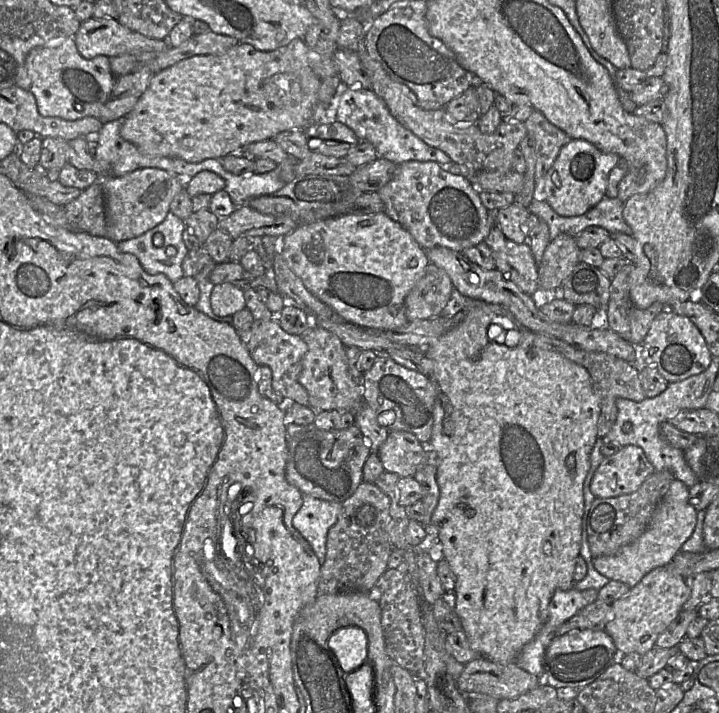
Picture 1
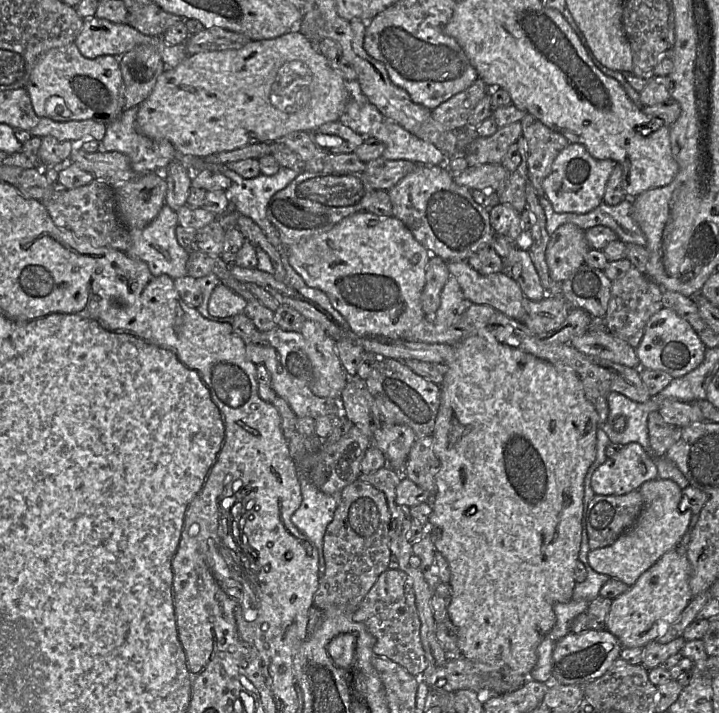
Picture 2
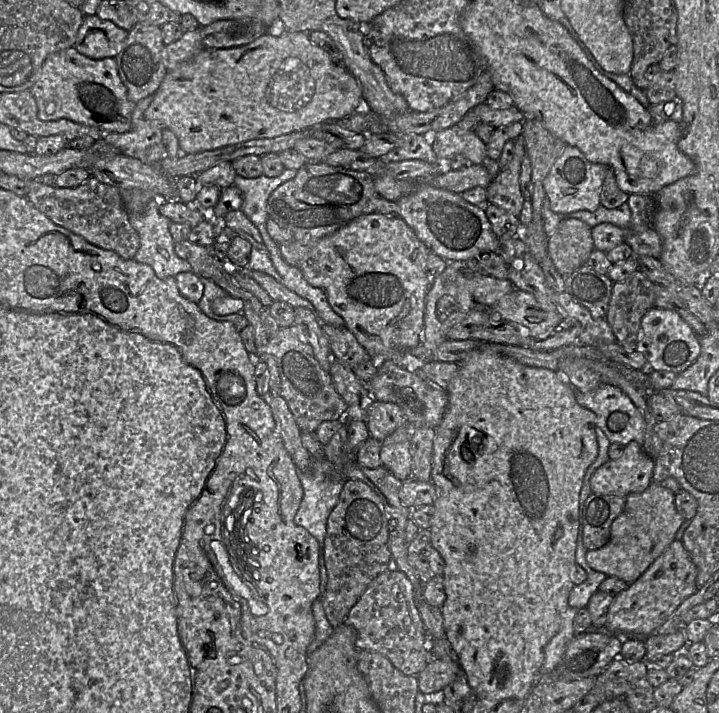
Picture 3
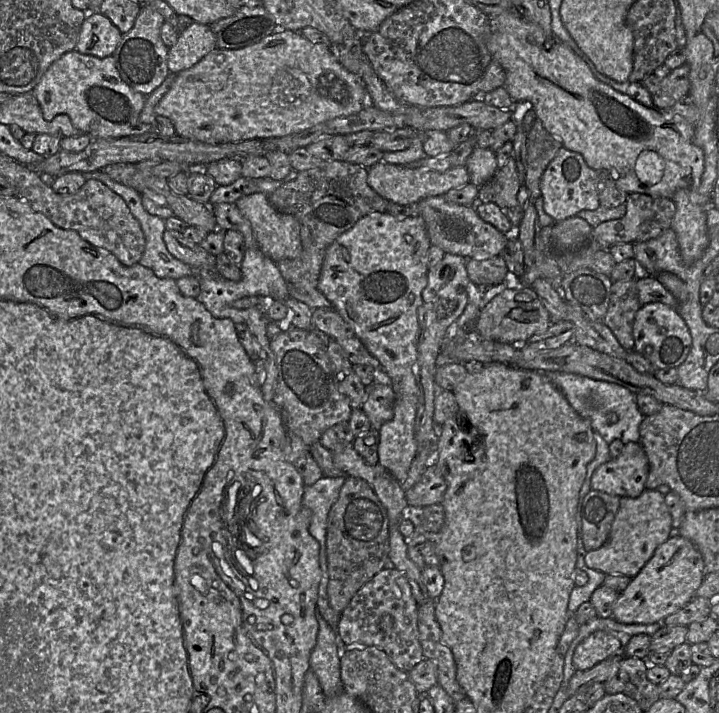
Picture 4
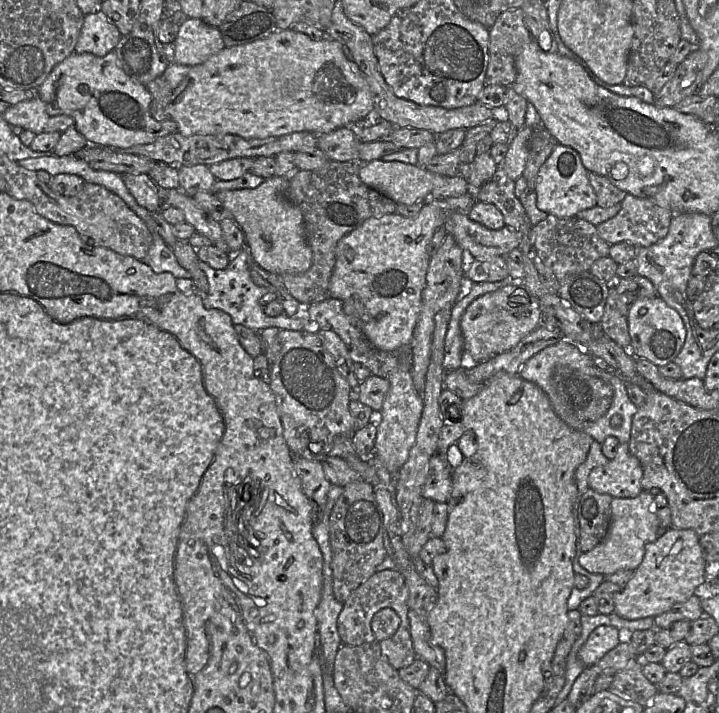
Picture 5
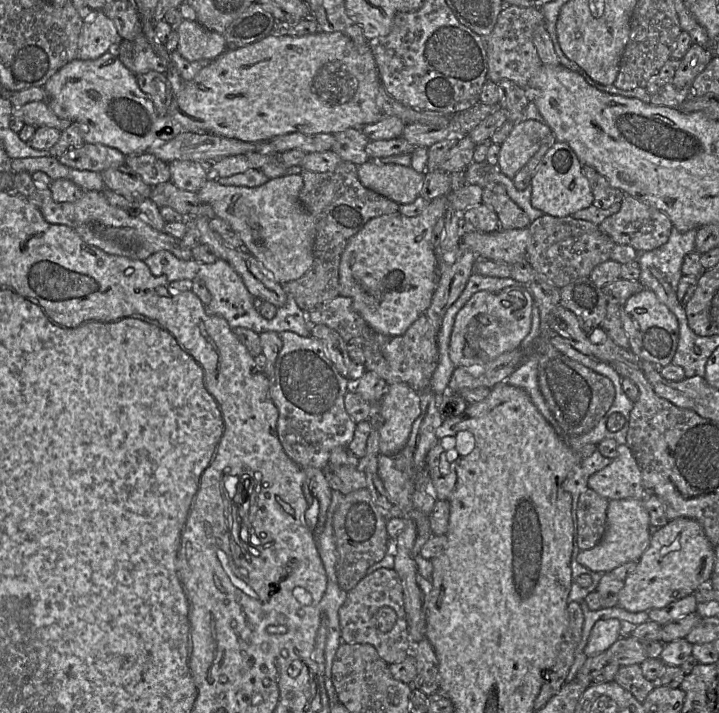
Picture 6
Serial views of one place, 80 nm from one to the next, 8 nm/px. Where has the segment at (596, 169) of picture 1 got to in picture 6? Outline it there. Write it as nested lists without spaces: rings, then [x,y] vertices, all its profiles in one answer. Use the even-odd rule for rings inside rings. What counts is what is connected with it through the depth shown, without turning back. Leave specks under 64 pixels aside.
[[[557,141],[544,155],[531,177],[531,204],[553,217],[566,217],[593,205],[593,193],[582,171],[582,164],[573,149]]]

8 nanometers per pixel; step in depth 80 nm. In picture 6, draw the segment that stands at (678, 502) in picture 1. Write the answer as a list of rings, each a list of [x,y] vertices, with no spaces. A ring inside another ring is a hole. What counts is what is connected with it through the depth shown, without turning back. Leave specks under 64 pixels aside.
[[[610,500],[607,510],[606,532],[602,540],[592,549],[581,551],[577,562],[597,573],[609,573],[627,562],[638,562],[651,540],[650,517],[643,500]]]

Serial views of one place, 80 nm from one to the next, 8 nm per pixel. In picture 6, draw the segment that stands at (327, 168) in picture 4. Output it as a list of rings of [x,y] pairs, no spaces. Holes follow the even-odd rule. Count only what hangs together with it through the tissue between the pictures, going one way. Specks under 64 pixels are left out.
[[[342,161],[332,171],[321,173],[303,169],[300,174],[303,187],[299,193],[299,199],[314,217],[316,224],[314,261],[311,268],[301,278],[282,285],[305,313],[340,295],[339,266],[348,240],[358,233],[370,219],[398,213],[398,203],[362,185],[358,179],[357,168],[358,166],[351,162]]]

